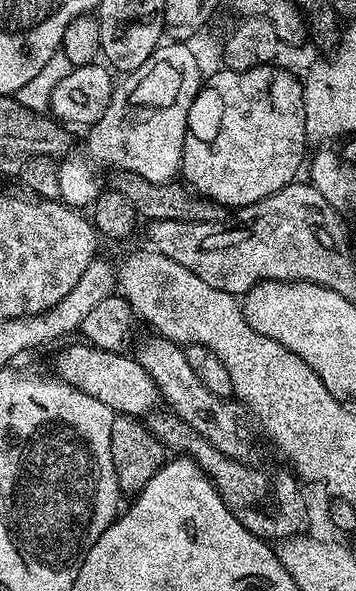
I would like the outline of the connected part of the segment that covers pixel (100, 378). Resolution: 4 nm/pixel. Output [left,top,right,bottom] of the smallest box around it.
[55,342,160,418]

